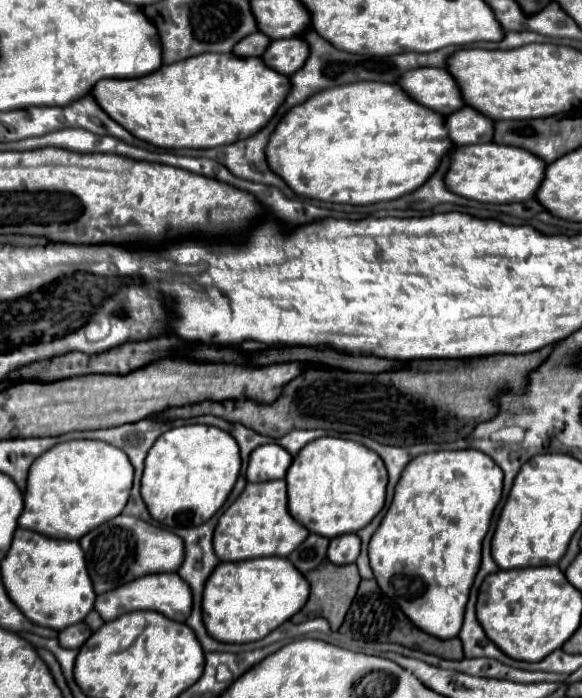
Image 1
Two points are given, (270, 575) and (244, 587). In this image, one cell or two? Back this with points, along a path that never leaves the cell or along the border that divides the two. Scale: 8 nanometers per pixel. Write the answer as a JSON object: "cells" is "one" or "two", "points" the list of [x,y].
{"cells":"one","points":[[264,578]]}

